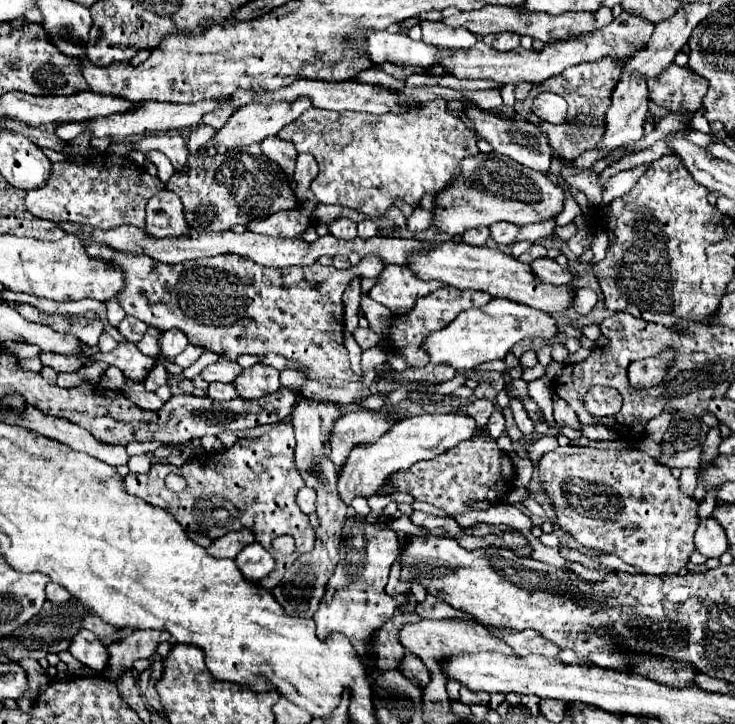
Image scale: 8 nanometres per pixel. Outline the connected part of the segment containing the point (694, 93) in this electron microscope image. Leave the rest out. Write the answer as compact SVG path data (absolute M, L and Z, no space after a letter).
M671 62L657 78L647 80L649 98L661 106L667 106L671 112L695 112L695 110L699 110L703 96L707 94L707 88L709 88L707 84L709 82L705 82L699 74L689 70L689 66L677 66L675 62Z

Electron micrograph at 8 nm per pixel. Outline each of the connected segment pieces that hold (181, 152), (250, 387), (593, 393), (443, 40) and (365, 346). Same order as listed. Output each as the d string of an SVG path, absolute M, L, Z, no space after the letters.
M155 134L155 136L145 136L135 144L137 150L149 152L149 150L159 150L171 160L173 168L177 173L185 173L189 170L187 159L189 152L183 136L165 136L165 134Z
M255 364L247 370L243 370L233 384L237 386L237 392L241 398L261 398L267 394L273 394L279 390L279 370L265 366L265 364Z
M593 386L585 394L585 406L595 416L613 416L621 410L621 394L613 388Z
M421 22L423 42L439 48L467 48L477 42L467 28L449 28L443 22Z
M357 328L357 330L353 332L353 338L355 338L357 344L361 346L361 350L369 350L369 348L373 348L373 346L377 346L377 344L381 342L379 334L375 334L373 330L363 330L363 328Z

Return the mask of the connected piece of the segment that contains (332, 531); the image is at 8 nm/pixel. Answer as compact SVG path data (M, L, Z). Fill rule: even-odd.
M299 400L293 410L293 428L295 428L295 466L305 480L309 488L315 488L317 492L317 516L319 516L319 526L315 528L315 546L311 552L301 554L293 566L285 572L281 582L271 590L277 598L279 604L291 606L287 608L291 614L301 614L301 616L313 616L323 594L329 576L333 574L337 562L339 562L339 542L341 542L341 528L345 524L347 516L347 504L339 498L337 494L337 468L329 458L327 450L327 434L331 432L331 426L339 418L339 408L337 404L331 402L309 402L309 400Z

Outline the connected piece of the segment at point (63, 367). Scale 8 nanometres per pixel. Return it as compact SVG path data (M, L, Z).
M39 354L39 360L43 362L43 366L51 366L55 372L75 372L77 368L81 368L83 364L77 358L65 358L63 354Z

